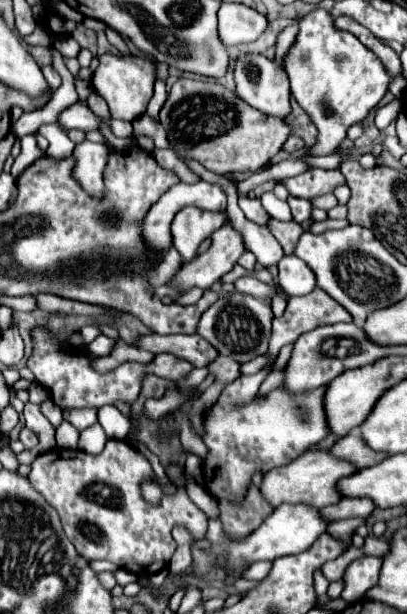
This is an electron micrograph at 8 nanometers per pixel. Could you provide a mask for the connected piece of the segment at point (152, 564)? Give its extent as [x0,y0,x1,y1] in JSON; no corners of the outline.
[27,439,207,575]

